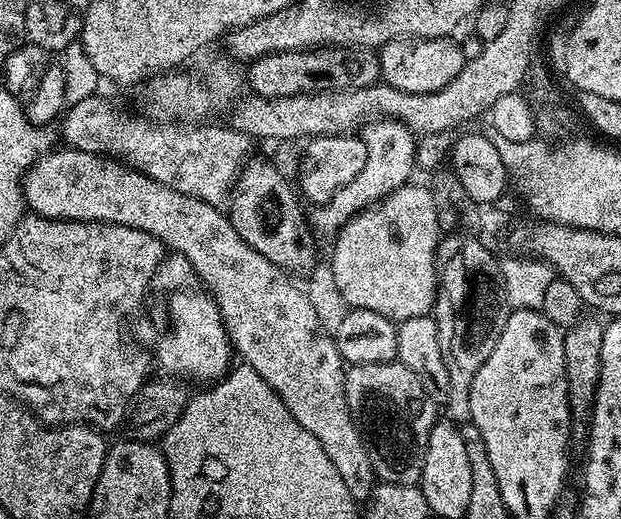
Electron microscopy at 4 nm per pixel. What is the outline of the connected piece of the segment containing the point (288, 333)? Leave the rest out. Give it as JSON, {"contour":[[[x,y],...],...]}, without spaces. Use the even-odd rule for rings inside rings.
{"contour":[[[58,147],[51,152],[45,153],[28,170],[26,176],[22,178],[22,196],[31,214],[40,217],[51,217],[57,221],[107,221],[108,223],[116,223],[124,227],[136,227],[136,231],[144,231],[148,235],[155,237],[156,240],[161,241],[167,250],[184,255],[188,259],[188,263],[192,263],[195,278],[199,282],[203,281],[207,285],[203,286],[209,290],[214,298],[214,302],[217,303],[218,310],[222,316],[222,322],[226,324],[226,330],[230,336],[230,344],[233,352],[237,356],[239,353],[242,356],[239,358],[245,364],[250,365],[252,371],[256,371],[266,383],[271,385],[276,391],[276,395],[280,395],[284,407],[288,407],[288,411],[294,416],[296,423],[300,423],[300,427],[304,427],[304,431],[308,431],[308,435],[316,435],[316,439],[320,439],[320,447],[324,447],[324,455],[328,455],[328,459],[332,459],[332,467],[336,467],[340,479],[344,479],[344,487],[348,487],[348,491],[354,496],[355,502],[362,503],[369,498],[370,494],[374,492],[376,484],[374,468],[370,462],[370,450],[366,447],[366,440],[362,438],[362,433],[358,430],[358,422],[350,414],[348,399],[344,391],[347,366],[344,364],[340,351],[338,350],[335,334],[331,330],[330,333],[326,330],[326,325],[322,322],[322,317],[318,314],[318,309],[314,306],[313,299],[294,282],[297,280],[291,274],[287,273],[285,269],[276,267],[271,261],[264,259],[264,255],[252,251],[252,247],[248,247],[248,243],[244,243],[244,239],[240,239],[240,235],[236,235],[236,227],[232,227],[229,216],[219,206],[204,203],[192,195],[184,195],[164,183],[156,183],[156,179],[152,179],[148,175],[138,172],[136,169],[131,169],[129,165],[117,159],[111,159],[105,155],[89,153],[88,151],[80,151],[79,149],[71,149],[69,147]]]}

